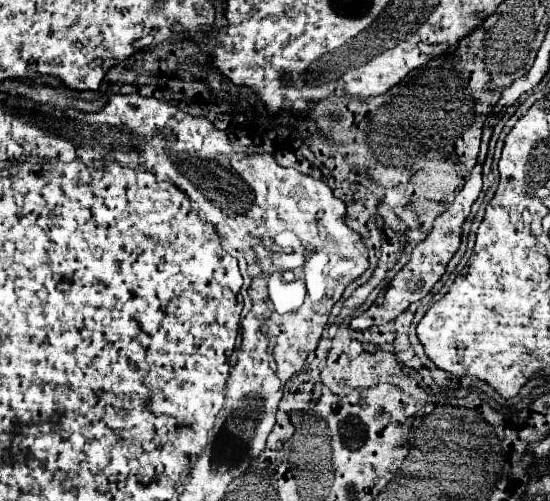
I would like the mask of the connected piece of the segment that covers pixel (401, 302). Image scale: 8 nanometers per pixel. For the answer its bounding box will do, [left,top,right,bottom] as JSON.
[348,141,486,331]

